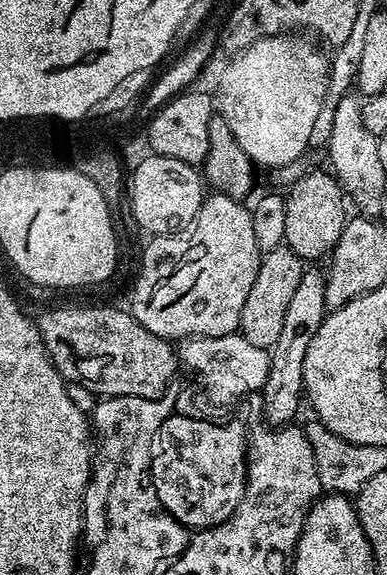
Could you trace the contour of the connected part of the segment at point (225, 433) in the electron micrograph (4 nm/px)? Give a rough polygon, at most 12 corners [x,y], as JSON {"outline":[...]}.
{"outline":[[172,412],[151,483],[182,526],[233,516],[248,427]]}

